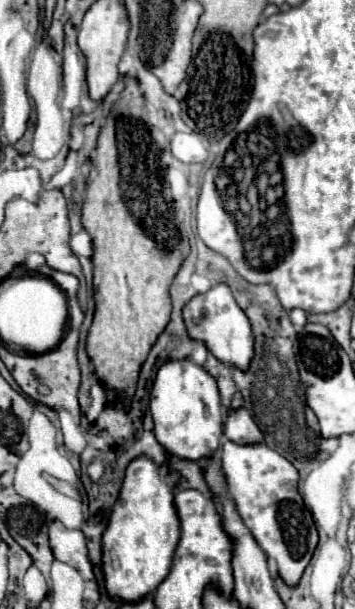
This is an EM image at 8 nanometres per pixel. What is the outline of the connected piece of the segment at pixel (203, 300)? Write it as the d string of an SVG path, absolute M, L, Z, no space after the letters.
M215 285L207 293L201 293L193 297L187 307L183 309L183 319L187 325L187 331L193 339L199 339L207 345L207 349L223 363L233 363L239 369L247 369L249 361L253 357L253 333L251 323L247 321L247 315L239 309L235 303L231 291L227 285Z

